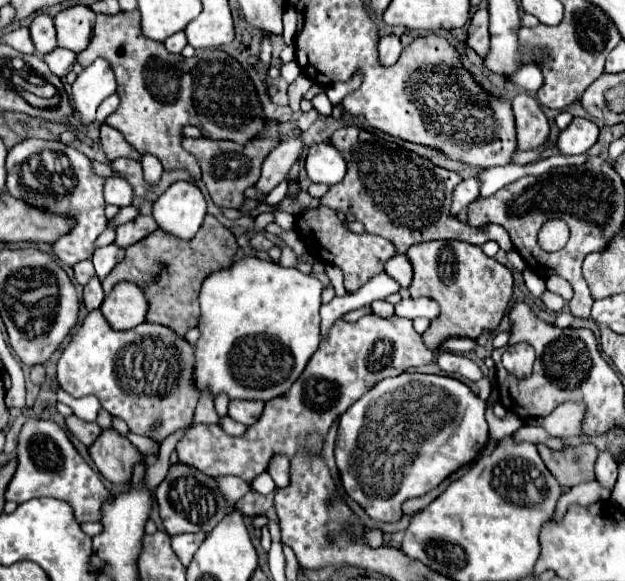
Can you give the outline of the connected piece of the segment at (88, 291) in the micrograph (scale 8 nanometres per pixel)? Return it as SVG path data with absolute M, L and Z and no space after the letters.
M93 277L85 287L83 287L83 303L87 307L87 311L93 311L93 309L99 309L101 303L103 303L103 287L101 287L101 281L97 277Z

